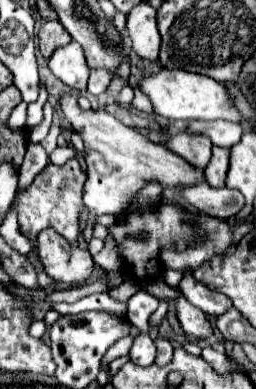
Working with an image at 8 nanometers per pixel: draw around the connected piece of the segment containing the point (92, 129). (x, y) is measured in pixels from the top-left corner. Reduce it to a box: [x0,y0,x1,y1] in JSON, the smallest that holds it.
[59,94,205,242]

